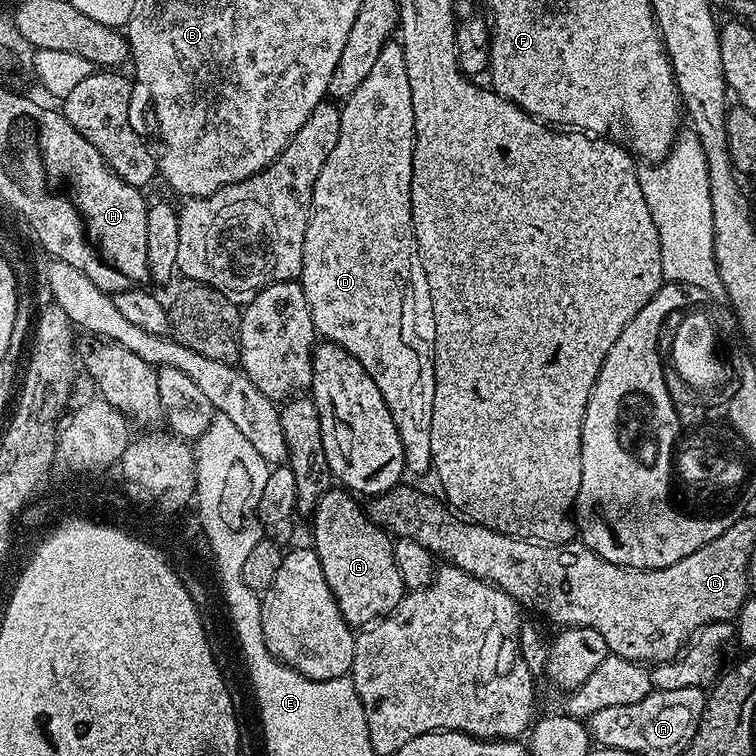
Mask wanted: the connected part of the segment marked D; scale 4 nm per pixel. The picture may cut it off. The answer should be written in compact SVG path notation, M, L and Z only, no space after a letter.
M399 42L383 44L378 50L378 59L370 74L350 94L350 98L343 101L340 108L340 133L334 150L330 150L330 158L326 158L326 166L322 166L322 174L318 174L318 182L314 182L312 195L312 209L304 235L304 257L302 270L298 277L304 287L306 302L310 306L310 318L314 322L317 333L325 341L342 346L374 378L374 386L382 390L382 398L394 418L394 426L398 426L398 438L402 438L404 451L404 466L409 473L426 473L430 457L430 418L433 415L432 392L434 391L434 366L432 365L432 350L429 341L420 337L420 328L416 325L416 300L412 297L412 268L414 272L414 237L412 235L412 199L410 198L410 182L412 181L412 163L414 162L414 102L410 102L410 78L406 78L406 54L402 54Z

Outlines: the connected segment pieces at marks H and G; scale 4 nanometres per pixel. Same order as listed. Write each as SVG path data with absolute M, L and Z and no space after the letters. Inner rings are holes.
M24 97L24 120L38 126L38 146L43 169L68 176L72 201L85 225L87 237L95 242L102 258L118 269L131 283L142 284L150 278L147 251L147 219L149 201L145 193L122 182L105 162L98 150L75 130L63 111L46 108L33 97Z
M339 486L329 488L328 493L317 502L316 511L310 517L311 543L318 554L318 562L322 562L322 574L326 574L326 582L338 602L338 610L342 610L342 618L346 618L346 622L353 626L367 626L395 612L398 602L406 595L406 589L402 574L398 574L398 566L394 566L393 537L379 528L355 500L353 493Z

